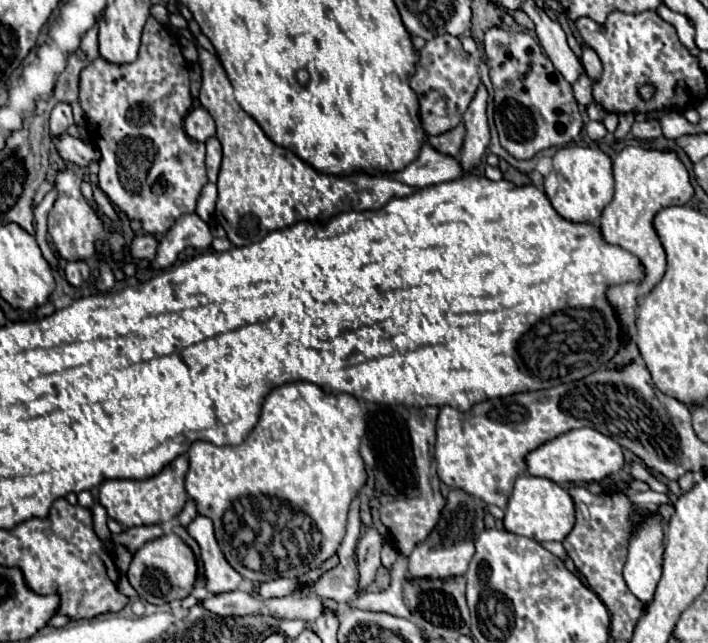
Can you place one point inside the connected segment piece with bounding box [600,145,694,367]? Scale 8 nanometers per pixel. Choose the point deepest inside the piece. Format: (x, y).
(647, 180)

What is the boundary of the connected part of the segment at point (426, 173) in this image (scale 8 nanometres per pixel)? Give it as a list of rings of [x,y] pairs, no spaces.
[[[426,143],[416,161],[412,161],[404,171],[392,175],[396,181],[402,181],[410,187],[428,187],[444,181],[452,181],[462,177],[462,167],[456,157],[444,155],[436,151],[430,143]]]

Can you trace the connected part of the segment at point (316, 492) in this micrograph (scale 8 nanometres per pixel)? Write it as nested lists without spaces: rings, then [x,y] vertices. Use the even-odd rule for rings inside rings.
[[[296,381],[270,391],[254,431],[236,447],[216,447],[206,441],[192,443],[186,491],[196,501],[198,513],[214,521],[216,539],[228,563],[254,583],[304,575],[328,561],[346,533],[352,499],[366,485],[366,467],[360,457],[360,439],[366,431],[358,399],[340,393],[326,395],[318,385]]]

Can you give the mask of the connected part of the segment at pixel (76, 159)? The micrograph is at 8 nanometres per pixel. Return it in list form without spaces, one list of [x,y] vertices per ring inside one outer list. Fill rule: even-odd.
[[[62,135],[56,139],[56,147],[60,157],[66,163],[74,163],[78,167],[88,167],[90,161],[100,159],[100,151],[92,143],[84,143],[72,135]]]

